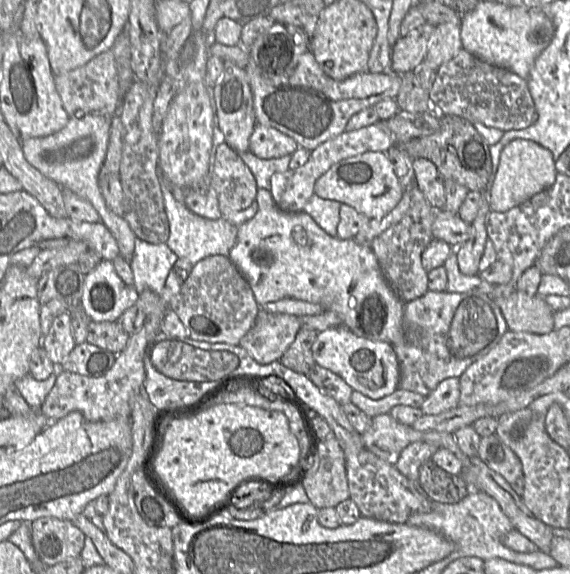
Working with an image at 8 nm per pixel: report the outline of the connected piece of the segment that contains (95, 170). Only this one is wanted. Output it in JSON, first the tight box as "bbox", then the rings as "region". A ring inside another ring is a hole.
{"bbox":[21,114,135,261],"region":[[[86,114],[81,118],[71,117],[60,131],[38,138],[21,141],[24,157],[30,165],[62,189],[69,189],[88,200],[100,215],[103,223],[115,237],[120,255],[130,261],[135,249],[134,234],[129,224],[113,213],[106,205],[99,185],[99,173],[106,157],[111,131],[111,120],[100,114]]]}

